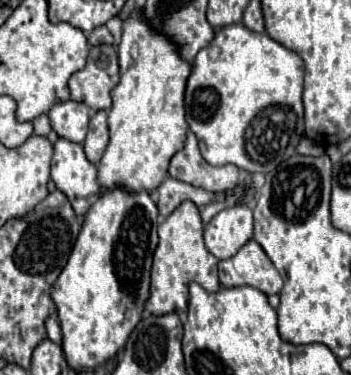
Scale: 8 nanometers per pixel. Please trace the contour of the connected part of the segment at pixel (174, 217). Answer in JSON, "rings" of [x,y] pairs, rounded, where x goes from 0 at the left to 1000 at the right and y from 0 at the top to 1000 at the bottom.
{"rings":[[[524,536],[507,547],[467,595],[450,600],[450,659],[439,669],[439,707],[433,707],[433,760],[427,760],[427,797],[416,803],[416,824],[439,840],[507,835],[536,824],[536,755],[558,749],[587,776],[621,776],[621,691],[587,664],[581,653],[581,595],[570,584],[570,552],[547,536]]]}

